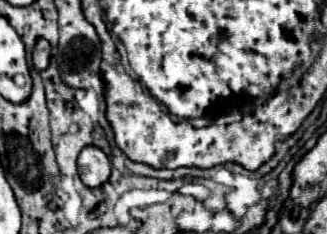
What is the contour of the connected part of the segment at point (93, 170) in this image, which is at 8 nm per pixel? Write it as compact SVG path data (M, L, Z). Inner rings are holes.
M86 146L78 156L78 172L86 186L98 188L110 178L110 158L96 146Z

